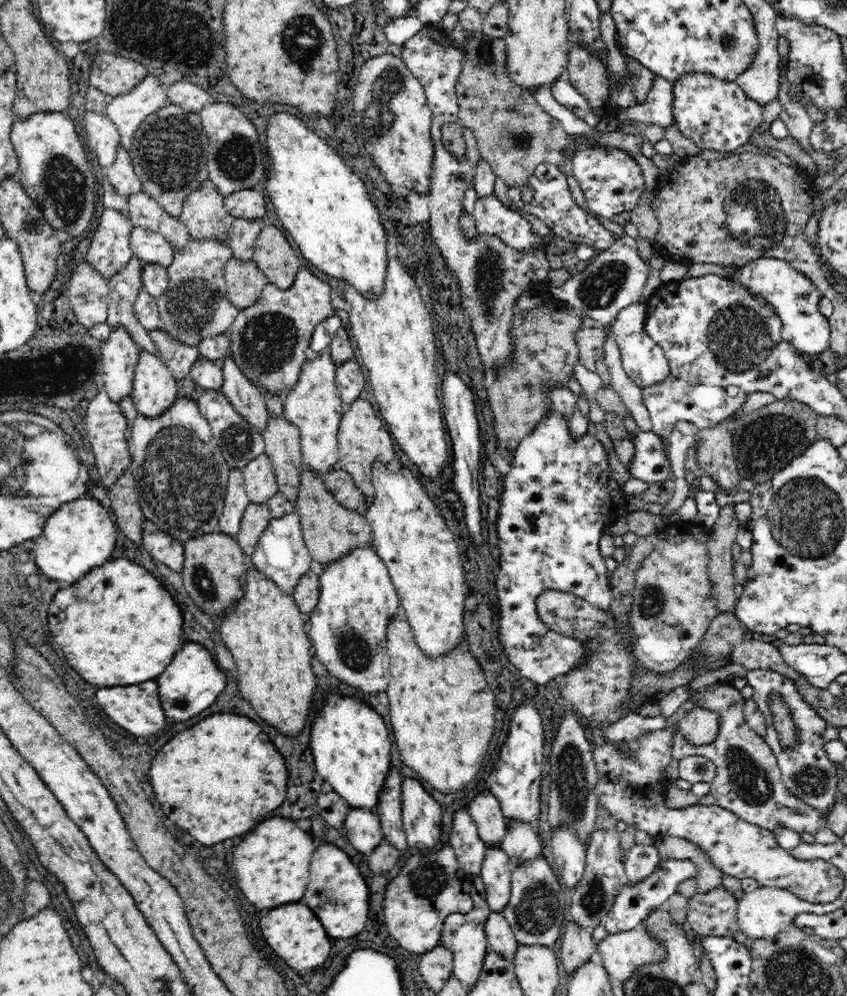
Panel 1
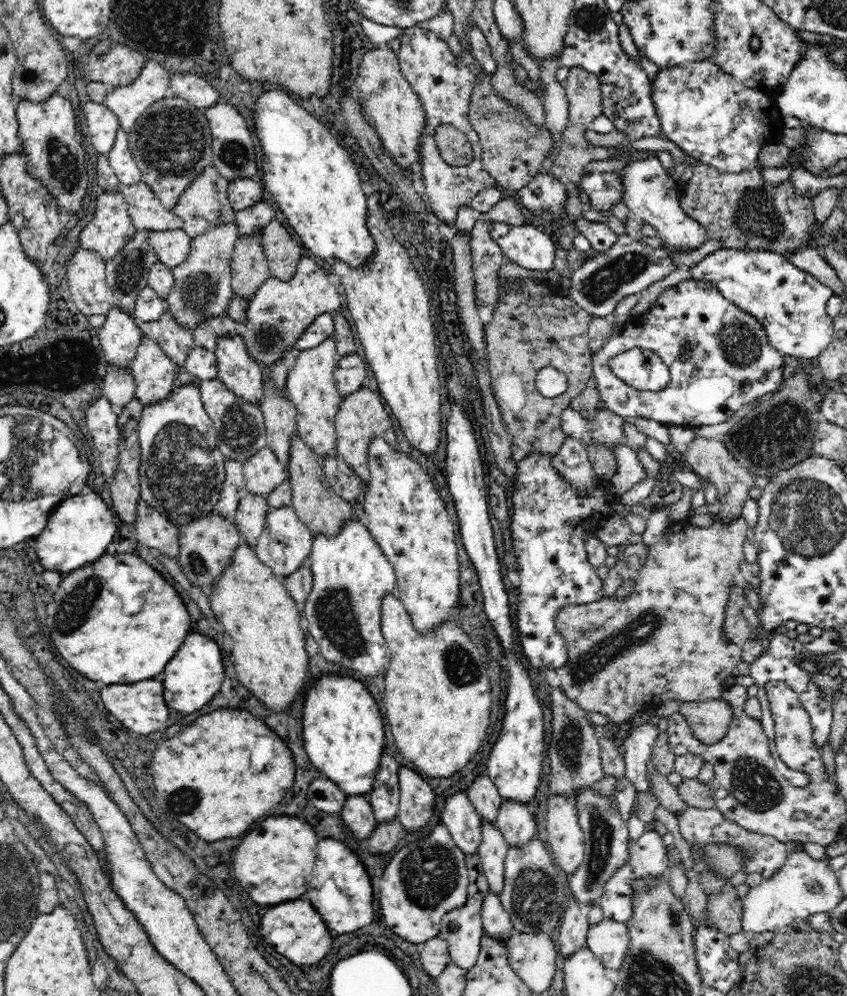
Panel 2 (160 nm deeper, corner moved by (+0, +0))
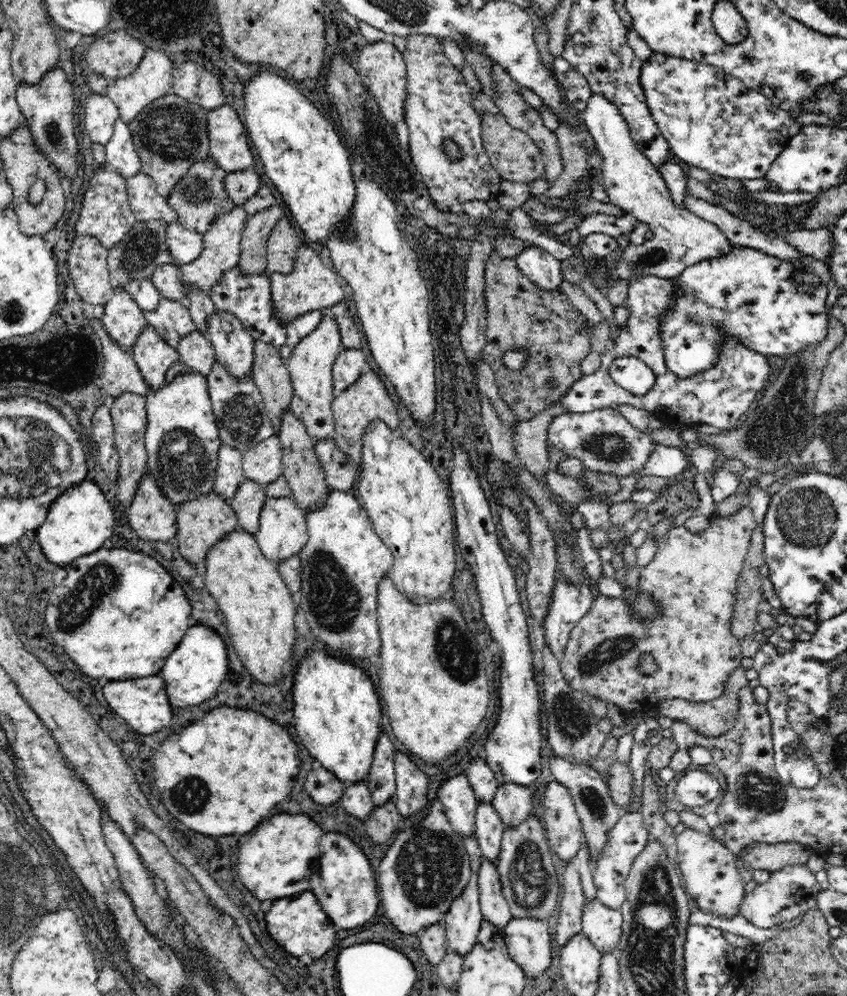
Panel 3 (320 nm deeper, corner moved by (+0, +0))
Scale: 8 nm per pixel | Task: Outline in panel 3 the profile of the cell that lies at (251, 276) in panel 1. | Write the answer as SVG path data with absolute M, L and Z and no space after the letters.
M276 203L247 218L238 262L238 269L244 275L260 274L267 270L266 243L274 226L284 217L284 208L280 203Z

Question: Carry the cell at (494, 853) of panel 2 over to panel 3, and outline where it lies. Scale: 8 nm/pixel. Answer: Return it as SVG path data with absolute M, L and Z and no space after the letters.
M479 801L475 814L474 832L478 846L482 849L483 857L496 862L501 849L505 826L492 803Z

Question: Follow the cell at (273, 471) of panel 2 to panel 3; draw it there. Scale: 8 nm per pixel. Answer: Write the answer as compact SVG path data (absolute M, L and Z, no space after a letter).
M269 436L243 453L242 468L245 478L258 485L266 486L274 482L283 474L283 452L279 436Z

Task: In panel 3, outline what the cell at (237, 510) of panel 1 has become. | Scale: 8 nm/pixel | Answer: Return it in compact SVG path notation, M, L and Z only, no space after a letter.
M221 443L213 491L230 501L238 485L245 479L242 468L243 452L229 444Z

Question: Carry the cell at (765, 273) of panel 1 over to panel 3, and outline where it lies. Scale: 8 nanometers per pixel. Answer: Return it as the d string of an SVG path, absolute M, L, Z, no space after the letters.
M734 245L734 250L726 256L718 256L718 258L712 258L712 260L702 260L698 264L690 265L681 275L673 278L673 282L677 282L677 290L679 290L679 295L671 306L672 310L662 318L661 323L661 341L663 348L663 357L665 358L665 363L670 372L673 372L676 376L681 376L682 378L690 378L694 376L696 372L702 370L707 370L712 368L716 362L718 362L718 356L720 356L720 340L723 340L727 335L737 338L739 342L743 344L746 348L753 350L754 352L759 352L764 356L773 354L776 356L786 357L789 354L796 354L803 351L806 347L810 345L818 344L828 332L828 325L830 317L828 316L828 310L826 310L826 297L828 296L828 289L826 285L822 283L822 280L813 273L805 271L803 268L794 266L790 261L785 261L775 256L770 256L765 252L760 252L755 248L748 248L746 246Z

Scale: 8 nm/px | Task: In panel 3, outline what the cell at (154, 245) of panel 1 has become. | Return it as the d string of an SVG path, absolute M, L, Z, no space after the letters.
M172 222L166 228L166 245L170 256L174 257L178 264L190 264L202 254L204 235L178 222Z

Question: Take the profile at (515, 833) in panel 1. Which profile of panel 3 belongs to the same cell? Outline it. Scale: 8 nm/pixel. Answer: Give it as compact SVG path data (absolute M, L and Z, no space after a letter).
M502 783L497 791L491 803L504 821L504 826L523 823L536 809L532 786Z

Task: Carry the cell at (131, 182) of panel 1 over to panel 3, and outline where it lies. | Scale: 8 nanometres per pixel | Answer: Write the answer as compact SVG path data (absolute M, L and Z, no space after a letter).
M119 118L115 122L112 138L105 144L105 160L127 180L141 171L141 160L135 145L128 123Z

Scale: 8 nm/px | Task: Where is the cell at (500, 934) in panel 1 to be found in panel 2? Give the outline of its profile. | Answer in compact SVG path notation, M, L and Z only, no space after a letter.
M489 890L484 897L481 904L481 919L484 932L502 942L510 938L515 930L510 915L494 891Z

